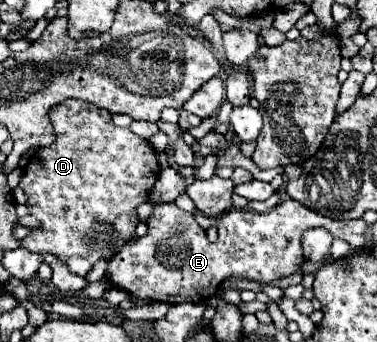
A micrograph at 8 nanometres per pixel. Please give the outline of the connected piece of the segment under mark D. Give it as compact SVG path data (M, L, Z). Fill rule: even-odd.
M64 101L50 111L52 125L56 129L56 141L48 147L38 149L24 169L20 187L28 195L30 215L40 219L42 229L32 229L28 237L22 239L22 247L36 253L54 253L64 261L72 273L86 275L96 261L110 259L116 255L124 243L134 235L138 225L136 207L148 201L154 187L160 165L156 151L144 137L138 137L130 129L120 129L110 123L110 113L94 107L86 101Z

